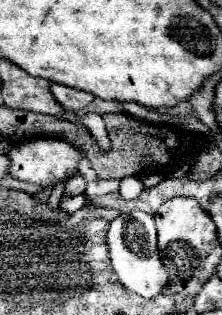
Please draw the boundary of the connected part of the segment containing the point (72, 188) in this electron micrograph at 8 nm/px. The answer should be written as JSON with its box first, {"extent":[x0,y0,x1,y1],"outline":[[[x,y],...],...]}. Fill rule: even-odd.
{"extent":[62,176,84,198],"outline":[[[76,176],[76,178],[68,180],[66,186],[64,186],[64,194],[62,194],[64,198],[70,198],[74,194],[84,194],[84,178],[82,176]]]}

